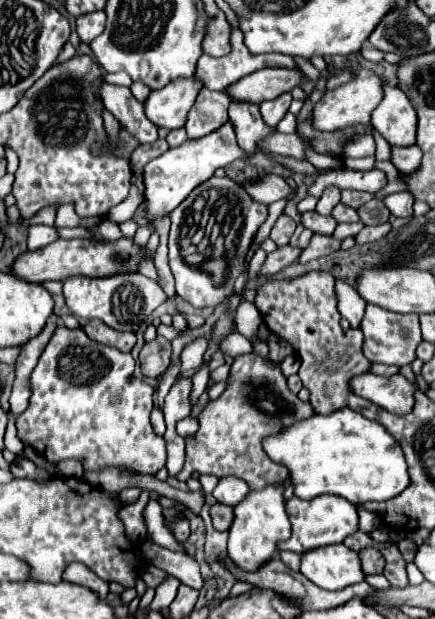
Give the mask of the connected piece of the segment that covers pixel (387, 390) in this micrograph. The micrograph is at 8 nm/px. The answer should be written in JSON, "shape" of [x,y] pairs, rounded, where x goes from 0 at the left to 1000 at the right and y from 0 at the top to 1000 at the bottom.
{"shape":[[[832,604],[828,611],[809,611],[809,630],[832,643],[878,656],[883,662],[929,672],[952,659],[952,637],[961,620],[938,617],[924,604],[901,611],[878,611],[864,604]]]}

